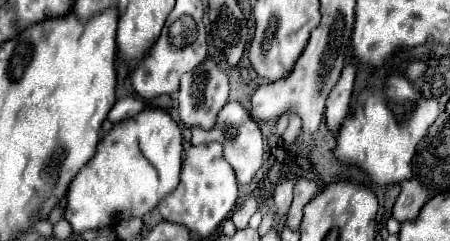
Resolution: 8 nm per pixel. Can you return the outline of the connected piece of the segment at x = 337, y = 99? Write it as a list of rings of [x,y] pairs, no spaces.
[[[346,66],[342,70],[342,76],[338,84],[334,86],[332,94],[328,96],[328,106],[326,106],[326,126],[330,132],[338,132],[342,120],[350,112],[350,98],[352,98],[352,86],[356,78],[356,66]]]

